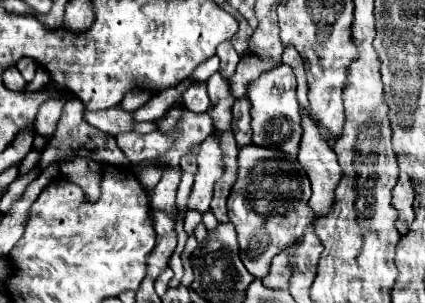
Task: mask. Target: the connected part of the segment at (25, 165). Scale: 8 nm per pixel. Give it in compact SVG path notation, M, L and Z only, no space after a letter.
M32 150L32 152L20 162L20 166L18 166L18 178L20 178L20 176L26 176L26 174L38 164L38 160L40 160L40 154Z

